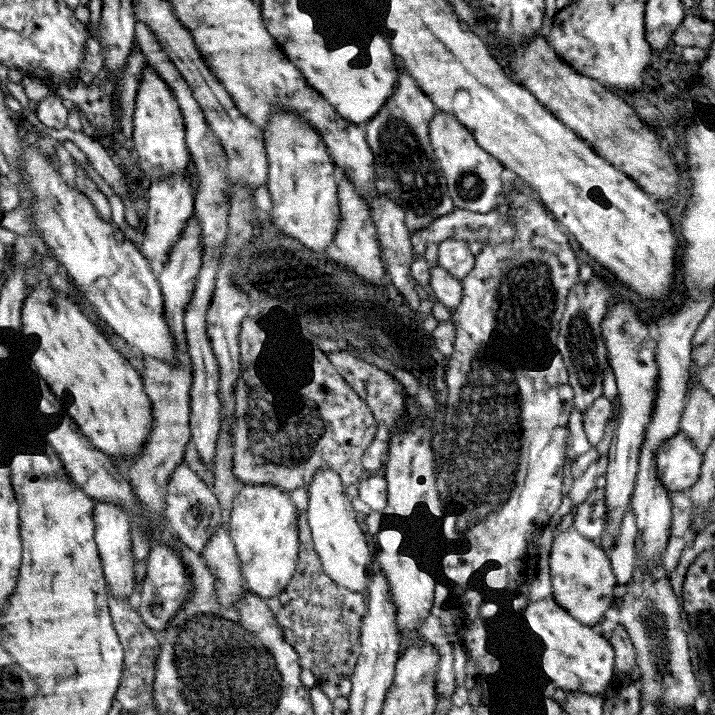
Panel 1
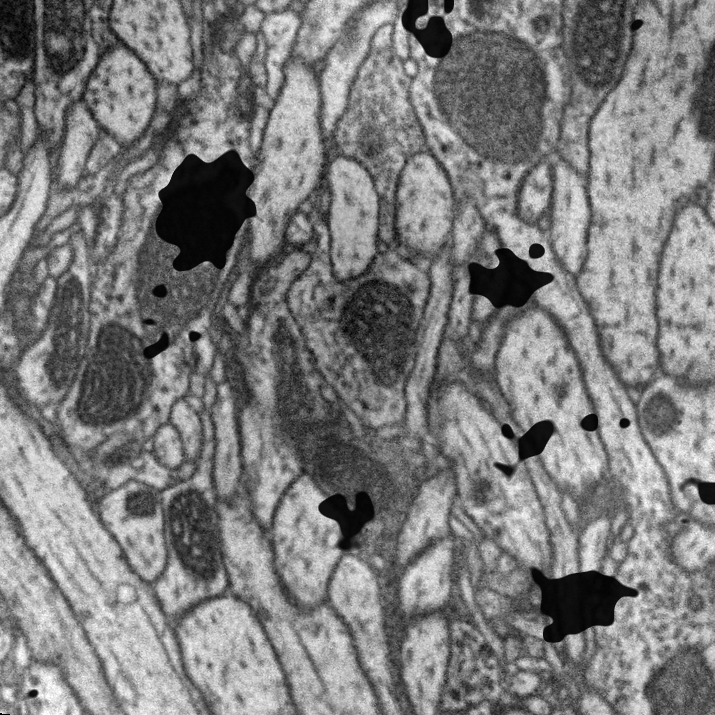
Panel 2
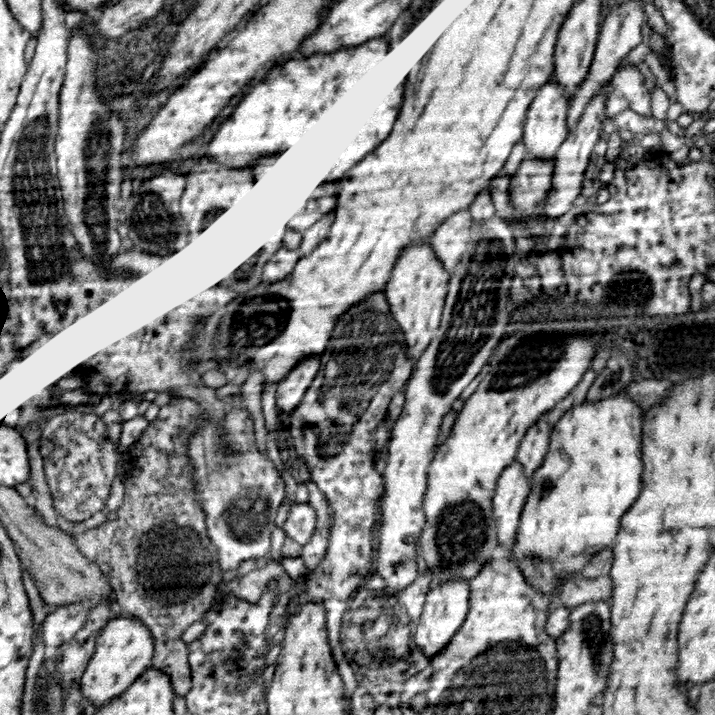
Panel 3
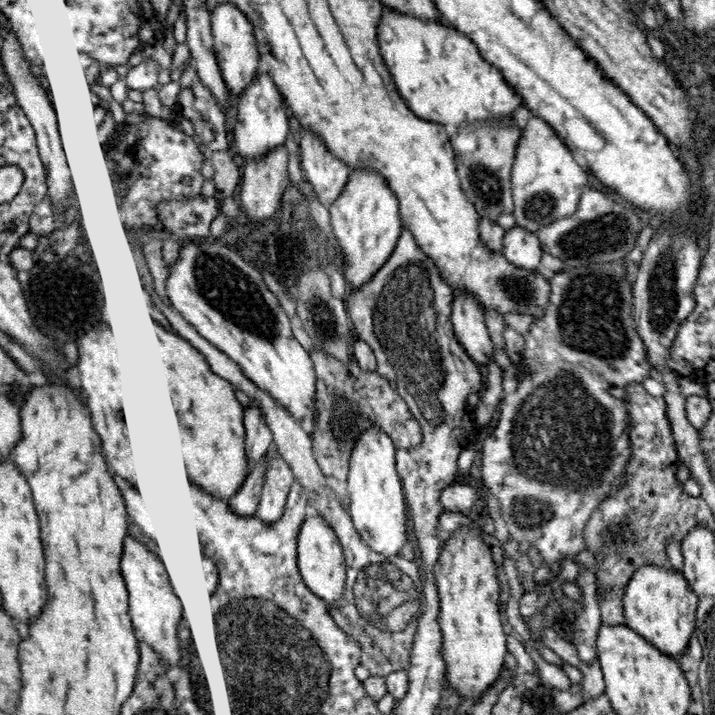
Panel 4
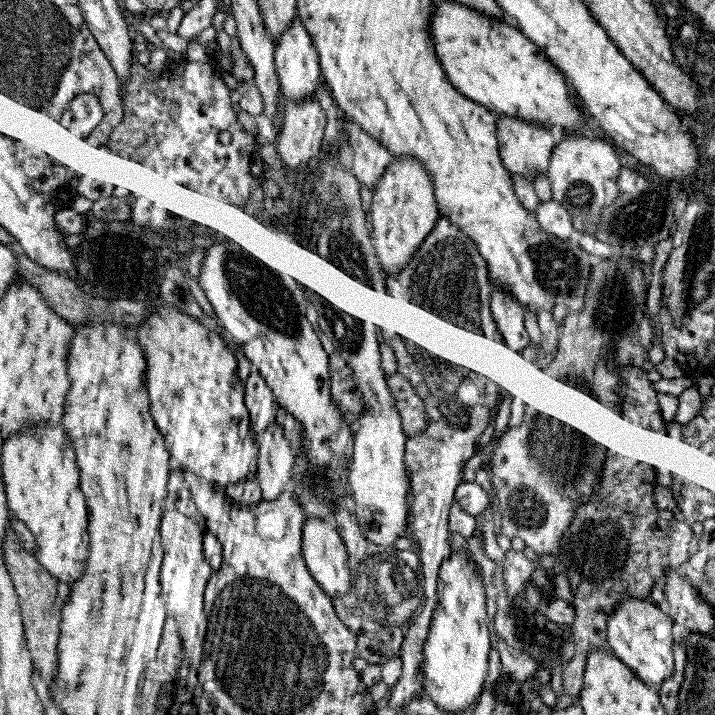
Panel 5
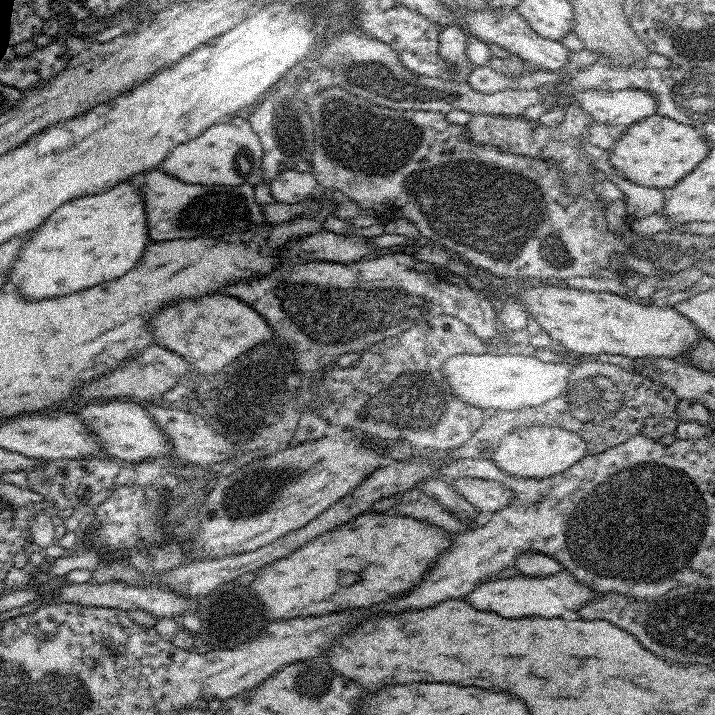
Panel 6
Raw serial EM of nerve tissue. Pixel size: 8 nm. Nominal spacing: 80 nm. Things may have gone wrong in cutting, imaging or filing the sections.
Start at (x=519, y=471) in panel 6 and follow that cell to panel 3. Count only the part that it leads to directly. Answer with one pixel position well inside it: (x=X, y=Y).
(x=446, y=607)

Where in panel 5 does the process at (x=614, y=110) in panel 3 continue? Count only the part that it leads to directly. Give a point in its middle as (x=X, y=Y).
(x=201, y=17)

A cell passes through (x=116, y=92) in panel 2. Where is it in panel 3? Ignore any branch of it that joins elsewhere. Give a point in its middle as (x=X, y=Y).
(x=126, y=648)

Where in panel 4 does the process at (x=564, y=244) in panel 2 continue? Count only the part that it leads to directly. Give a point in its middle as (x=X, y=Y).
(x=157, y=611)

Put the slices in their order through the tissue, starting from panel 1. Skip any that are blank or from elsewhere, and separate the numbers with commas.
1, 2, 6, 4, 5, 3

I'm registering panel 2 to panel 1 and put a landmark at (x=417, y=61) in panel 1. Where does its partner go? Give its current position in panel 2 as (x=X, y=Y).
(x=160, y=644)

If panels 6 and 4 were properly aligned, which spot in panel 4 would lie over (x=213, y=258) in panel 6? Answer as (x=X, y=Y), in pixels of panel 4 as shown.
(x=437, y=191)

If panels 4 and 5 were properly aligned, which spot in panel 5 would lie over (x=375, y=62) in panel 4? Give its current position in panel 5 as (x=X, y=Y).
(x=418, y=36)

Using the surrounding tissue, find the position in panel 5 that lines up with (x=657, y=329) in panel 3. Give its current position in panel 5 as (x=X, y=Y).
(x=151, y=253)

